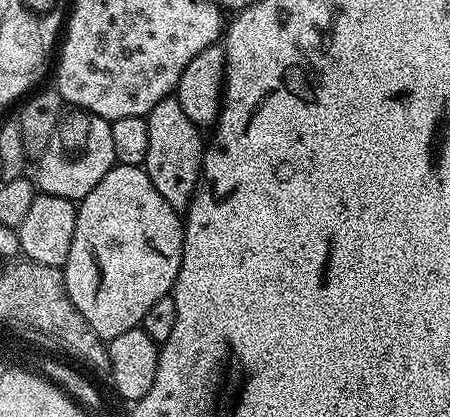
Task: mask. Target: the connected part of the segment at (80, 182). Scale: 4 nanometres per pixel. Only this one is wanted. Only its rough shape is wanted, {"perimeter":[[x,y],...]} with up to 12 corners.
{"perimeter":[[63,114],[41,194],[81,201],[116,165],[111,120]]}

